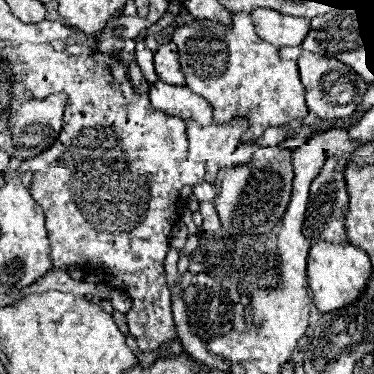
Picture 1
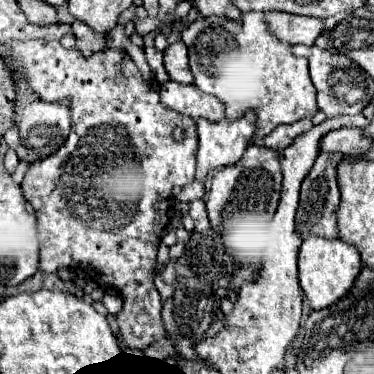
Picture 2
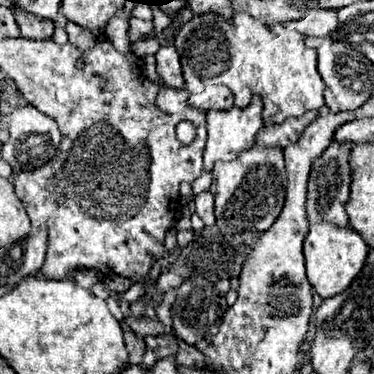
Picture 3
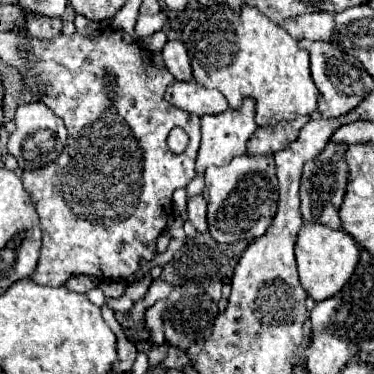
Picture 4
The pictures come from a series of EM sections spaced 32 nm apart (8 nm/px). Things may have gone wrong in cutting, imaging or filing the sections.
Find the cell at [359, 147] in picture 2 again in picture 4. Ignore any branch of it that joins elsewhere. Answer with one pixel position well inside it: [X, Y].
[361, 132]

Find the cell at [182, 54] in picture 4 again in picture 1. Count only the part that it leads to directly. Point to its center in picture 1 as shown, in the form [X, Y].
[167, 66]

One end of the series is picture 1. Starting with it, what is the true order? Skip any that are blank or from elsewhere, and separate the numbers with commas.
1, 2, 3, 4

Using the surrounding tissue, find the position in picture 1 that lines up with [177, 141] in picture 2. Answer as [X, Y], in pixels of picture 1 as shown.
[167, 141]

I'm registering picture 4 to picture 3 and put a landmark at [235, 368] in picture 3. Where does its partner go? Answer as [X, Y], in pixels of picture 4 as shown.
[228, 373]

